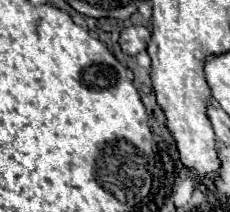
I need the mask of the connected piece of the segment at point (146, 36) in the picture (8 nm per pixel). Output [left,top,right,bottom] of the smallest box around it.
[120,25,150,55]

